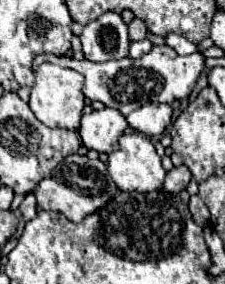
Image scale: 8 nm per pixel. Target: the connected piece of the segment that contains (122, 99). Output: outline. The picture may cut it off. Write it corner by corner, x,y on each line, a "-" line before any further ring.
167,45
153,47
147,55
139,59
123,57
123,59
113,59
103,63
93,63
87,59
77,61
73,57
49,57
49,59
63,67
71,67
85,77
83,95
87,99
101,101
103,105
113,107
123,115
129,115
133,109
145,103
173,103
175,99
187,99
191,89
195,87
197,77
205,69
201,53
181,57

